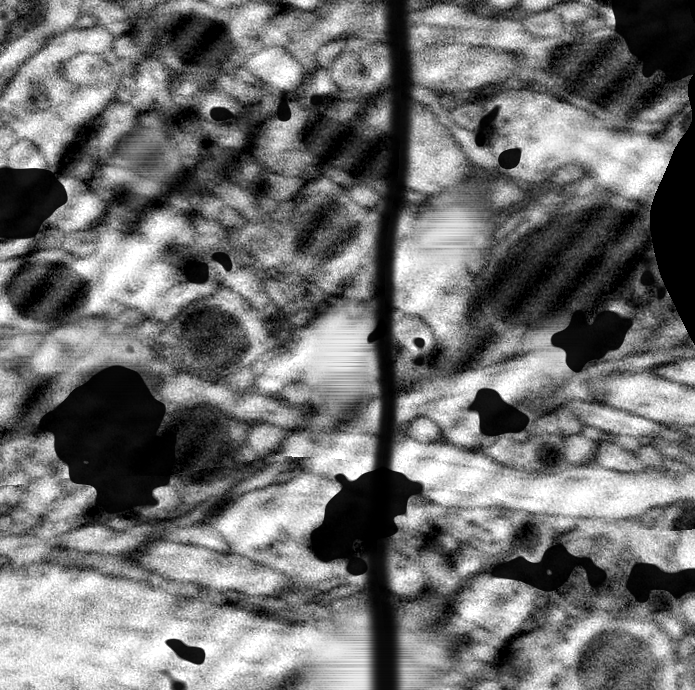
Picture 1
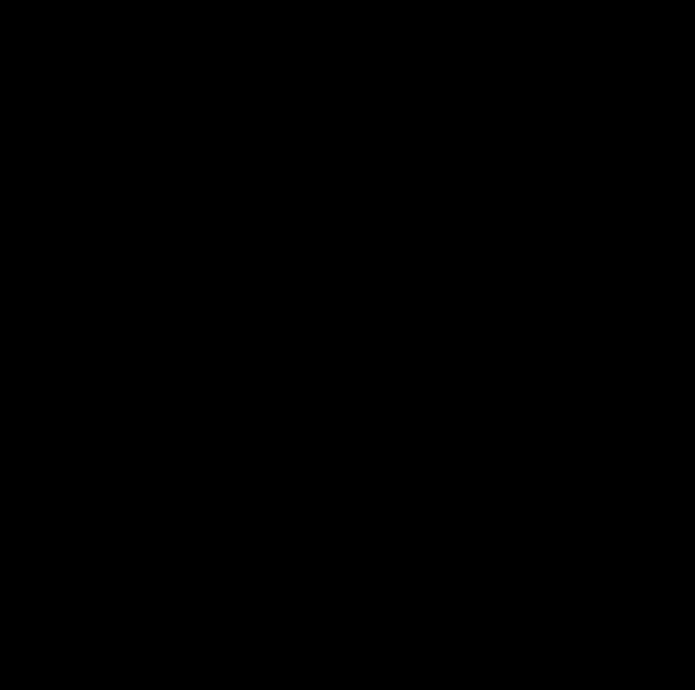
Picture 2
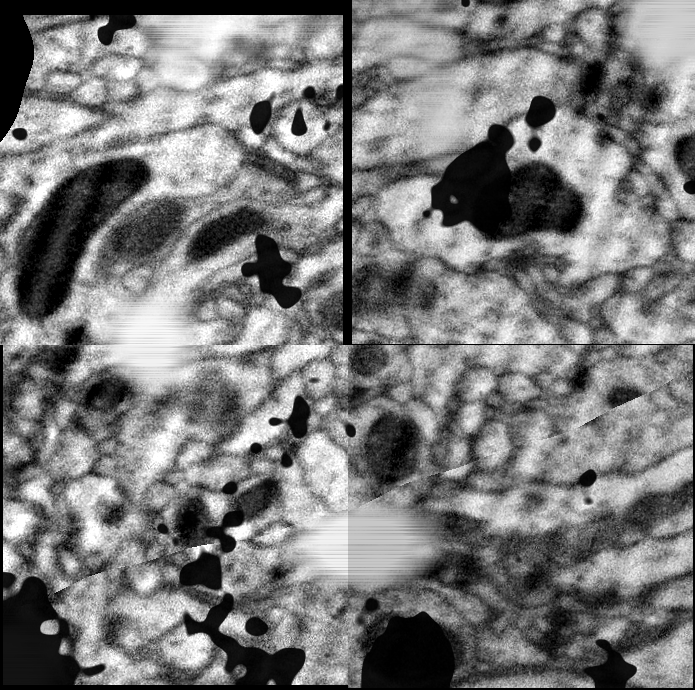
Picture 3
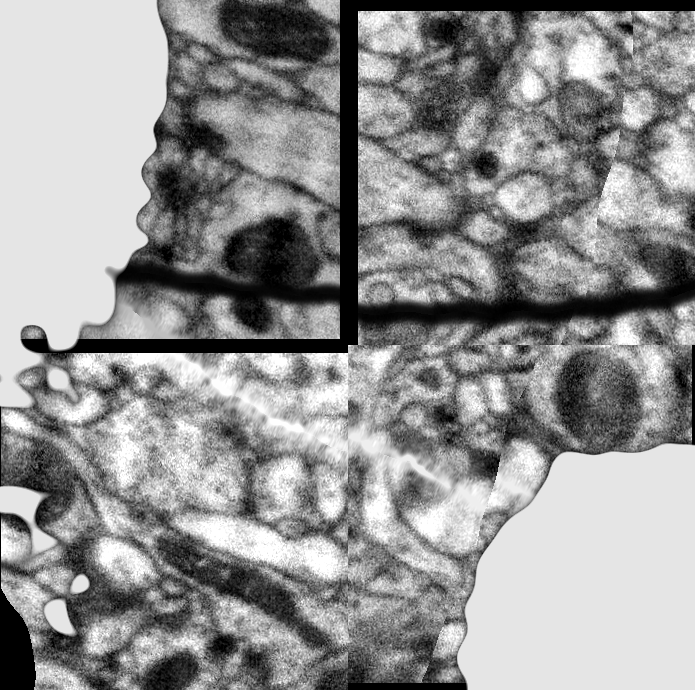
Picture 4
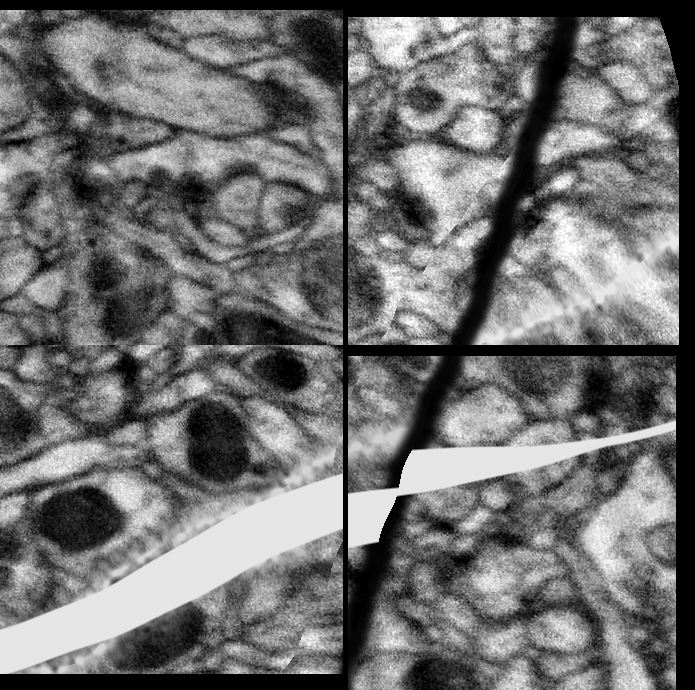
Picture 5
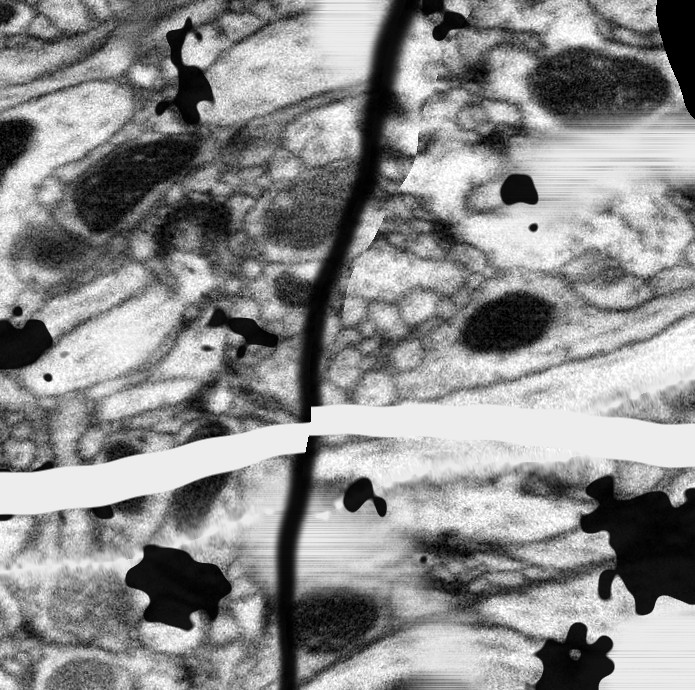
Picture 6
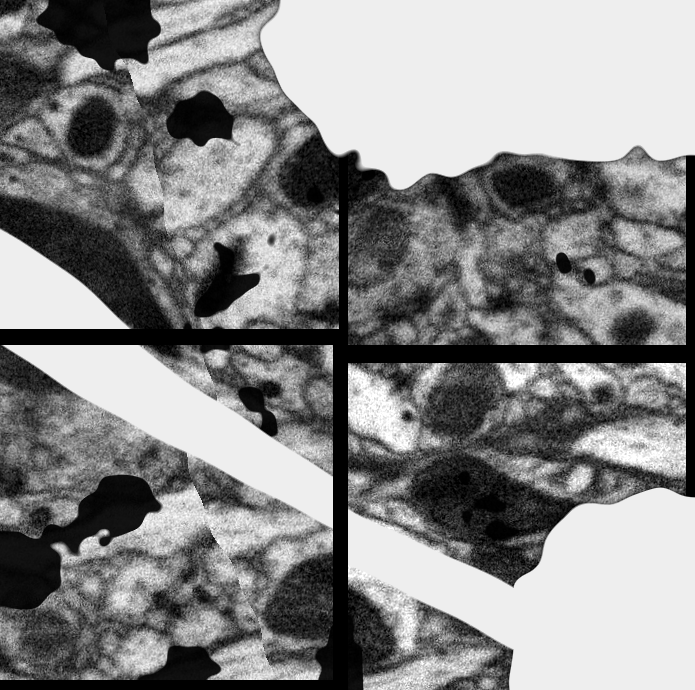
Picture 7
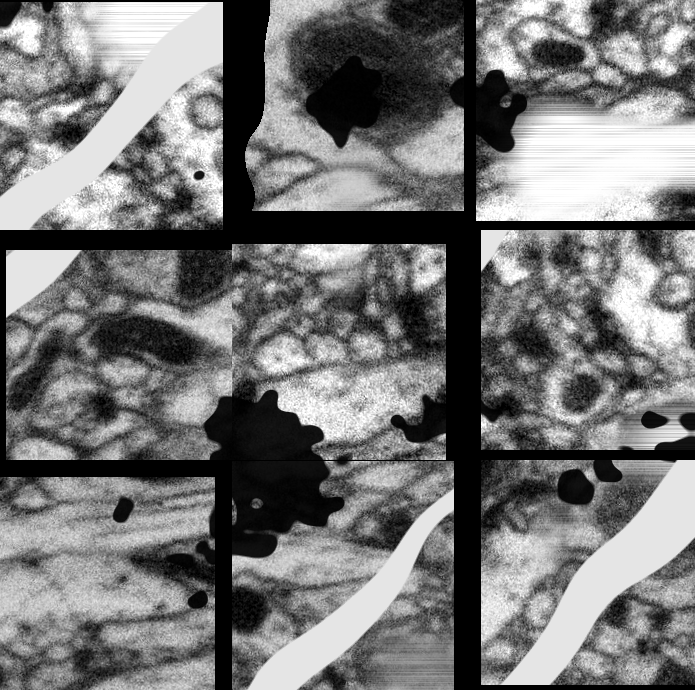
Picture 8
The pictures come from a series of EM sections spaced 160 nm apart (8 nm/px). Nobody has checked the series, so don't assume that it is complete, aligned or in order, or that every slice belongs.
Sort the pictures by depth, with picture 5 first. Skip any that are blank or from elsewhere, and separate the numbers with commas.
5, 4, 3, 6, 8, 1, 7

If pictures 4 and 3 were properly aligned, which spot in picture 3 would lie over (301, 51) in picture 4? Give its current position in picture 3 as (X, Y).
(508, 1)

